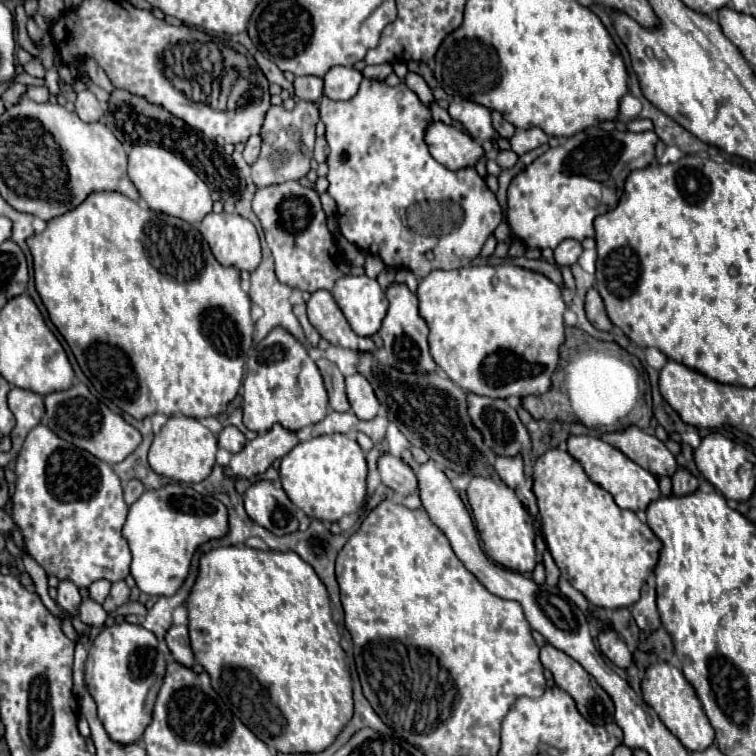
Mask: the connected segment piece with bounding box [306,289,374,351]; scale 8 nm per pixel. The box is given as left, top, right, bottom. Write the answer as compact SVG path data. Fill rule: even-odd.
M318 289L308 299L308 319L318 329L318 333L330 341L332 345L340 345L350 351L370 351L374 349L372 339L356 335L336 301L332 299L330 291Z

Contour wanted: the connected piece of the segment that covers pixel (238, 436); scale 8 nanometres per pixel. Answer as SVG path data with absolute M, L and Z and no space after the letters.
M234 425L224 427L218 435L218 445L230 453L238 453L244 447L244 443L246 443L246 437Z

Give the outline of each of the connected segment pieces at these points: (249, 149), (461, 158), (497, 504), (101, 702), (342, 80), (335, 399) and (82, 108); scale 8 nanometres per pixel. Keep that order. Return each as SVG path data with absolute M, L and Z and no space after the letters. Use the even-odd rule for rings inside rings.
M254 135L254 137L248 139L248 143L246 143L246 147L244 147L244 159L246 159L248 165L256 163L256 159L258 159L258 155L260 155L260 143L262 143L260 135Z
M432 123L426 133L426 143L432 157L452 171L474 167L484 155L482 145L456 125Z
M472 477L470 485L468 485L468 501L472 507L476 529L484 543L486 555L494 563L498 563L510 571L518 571L518 573L534 571L534 567L536 567L534 523L532 523L532 517L528 515L528 511L518 501L516 493L498 479Z
M116 623L104 627L88 651L84 681L98 705L98 719L118 745L138 743L152 721L154 695L166 675L166 657L156 645L156 635L142 625Z
M332 67L324 75L324 95L330 99L354 97L362 81L362 73L352 67Z
M318 359L316 365L322 373L322 379L324 379L328 397L330 397L330 407L334 411L350 411L350 403L348 403L346 391L344 391L344 375L340 373L338 365L328 359Z
M88 89L80 91L78 97L76 97L76 115L82 119L82 121L100 121L102 119L102 107L96 99L96 95Z

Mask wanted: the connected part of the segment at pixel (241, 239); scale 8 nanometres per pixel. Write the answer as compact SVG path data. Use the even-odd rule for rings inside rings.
M208 213L202 223L198 225L202 237L208 241L216 261L224 267L236 267L240 271L254 271L260 265L262 253L260 253L260 239L256 227L240 217L238 213Z

